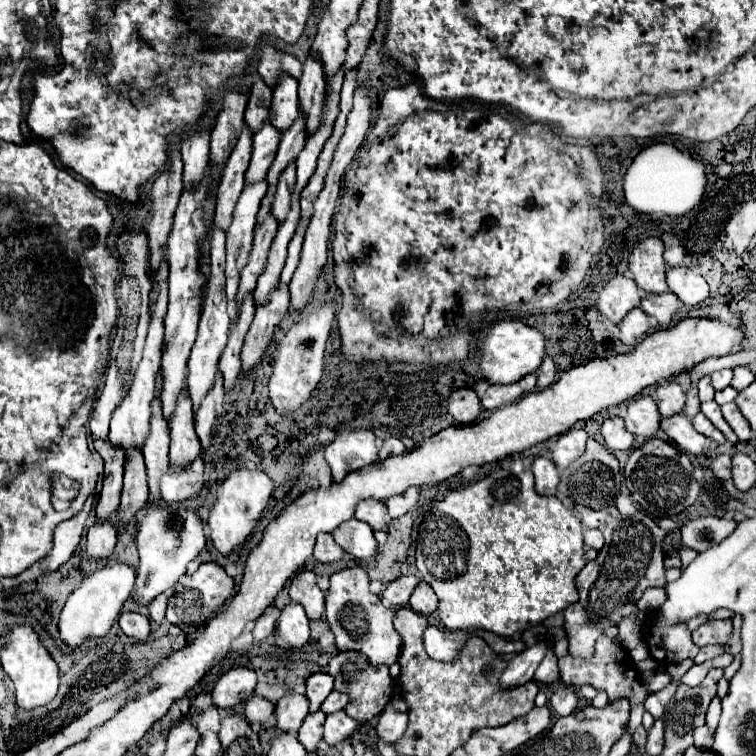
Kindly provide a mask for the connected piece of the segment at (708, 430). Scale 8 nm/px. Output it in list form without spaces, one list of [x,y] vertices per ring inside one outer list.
[[[702,412],[694,416],[692,424],[694,424],[694,428],[696,428],[700,434],[708,436],[710,440],[714,440],[714,442],[718,442],[718,444],[724,444],[724,442],[726,442],[726,438],[722,436],[722,432],[720,432],[720,430],[716,430],[716,428],[710,424],[710,420],[708,420],[706,416],[702,416]]]

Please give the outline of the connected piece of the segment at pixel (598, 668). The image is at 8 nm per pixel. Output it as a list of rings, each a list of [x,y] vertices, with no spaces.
[[[600,636],[596,640],[596,646],[594,646],[594,656],[588,658],[588,660],[582,660],[582,658],[576,658],[576,656],[562,656],[558,660],[558,668],[560,668],[560,674],[562,674],[562,682],[566,686],[580,686],[580,684],[590,684],[594,688],[602,688],[606,690],[608,694],[608,700],[616,700],[616,698],[622,698],[626,696],[632,704],[638,704],[638,702],[644,702],[648,692],[644,690],[642,686],[642,678],[640,678],[640,672],[634,664],[630,664],[628,656],[626,656],[626,650],[622,648],[616,648],[612,644],[612,640],[608,636]]]

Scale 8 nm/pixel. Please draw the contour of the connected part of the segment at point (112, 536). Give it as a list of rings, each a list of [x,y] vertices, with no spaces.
[[[110,520],[106,522],[96,522],[94,526],[88,528],[88,542],[86,542],[86,552],[94,558],[104,558],[114,552],[114,546],[118,542],[116,528]]]

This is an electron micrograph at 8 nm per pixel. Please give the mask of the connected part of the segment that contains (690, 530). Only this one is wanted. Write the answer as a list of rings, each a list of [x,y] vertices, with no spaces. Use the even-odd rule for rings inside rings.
[[[716,516],[688,520],[688,524],[684,524],[680,528],[682,546],[702,552],[702,550],[710,548],[712,544],[722,542],[726,536],[730,536],[734,532],[734,528],[736,528],[734,520],[724,520],[724,518],[716,518]]]

